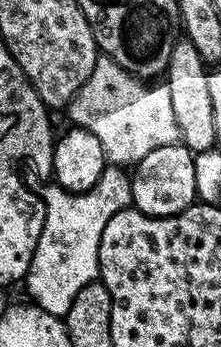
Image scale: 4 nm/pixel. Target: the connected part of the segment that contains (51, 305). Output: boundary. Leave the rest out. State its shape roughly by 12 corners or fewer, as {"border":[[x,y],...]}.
{"border":[[105,167],[90,191],[42,193],[23,284],[62,319],[100,276],[102,230],[132,205],[132,178]]}

